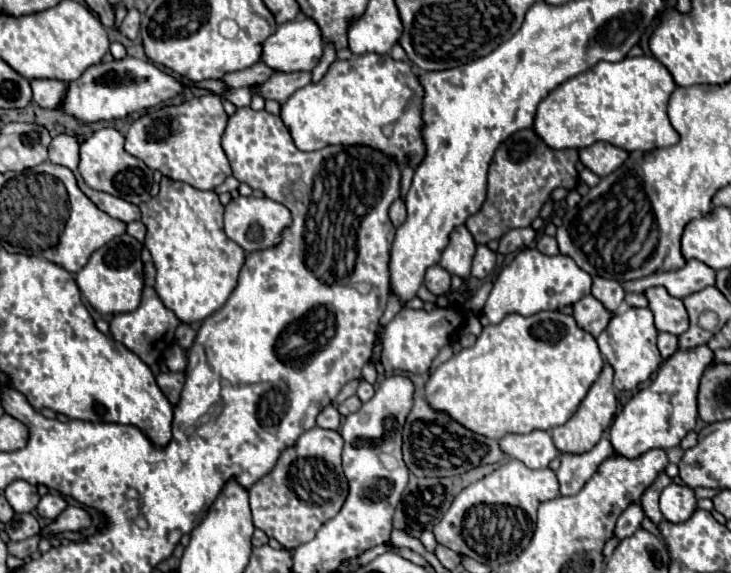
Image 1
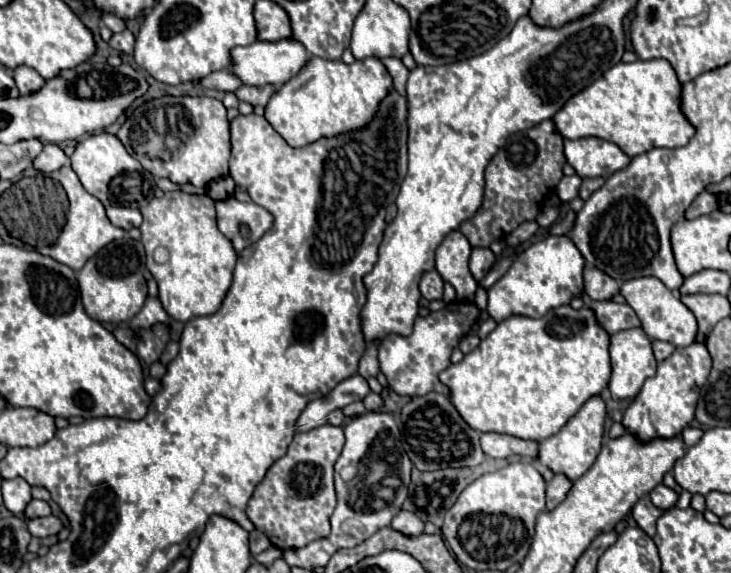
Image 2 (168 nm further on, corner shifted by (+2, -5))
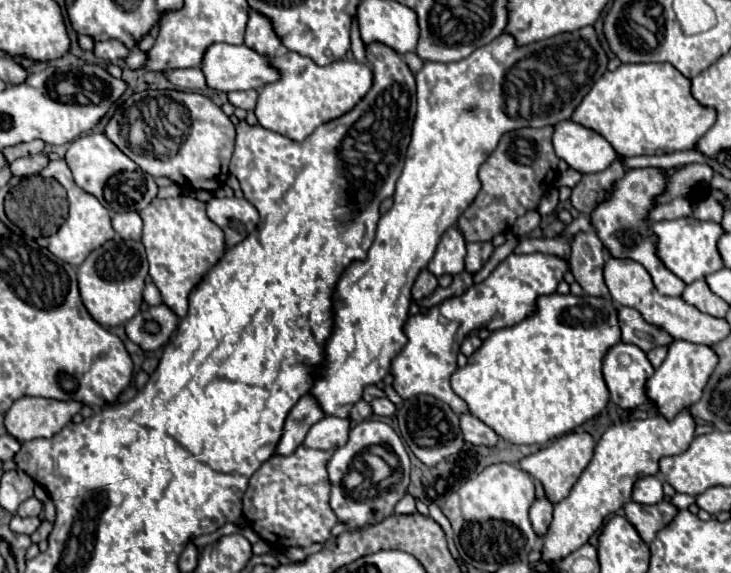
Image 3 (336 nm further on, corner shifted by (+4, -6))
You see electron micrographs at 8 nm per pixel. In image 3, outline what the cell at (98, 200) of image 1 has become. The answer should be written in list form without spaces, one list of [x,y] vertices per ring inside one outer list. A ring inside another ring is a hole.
[[[137,212],[113,214],[113,228],[123,240],[141,240],[141,224]]]

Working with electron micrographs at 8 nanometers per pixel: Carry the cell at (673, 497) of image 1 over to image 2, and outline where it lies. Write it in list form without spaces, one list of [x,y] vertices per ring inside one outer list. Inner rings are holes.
[[[657,485],[657,487],[649,493],[649,497],[651,497],[653,505],[659,507],[659,509],[663,509],[663,511],[673,509],[673,507],[677,505],[677,499],[679,499],[679,495],[677,495],[673,489],[665,487],[665,485]]]

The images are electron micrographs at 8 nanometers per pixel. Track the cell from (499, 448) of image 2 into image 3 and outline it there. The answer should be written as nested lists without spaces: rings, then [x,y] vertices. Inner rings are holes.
[[[461,414],[459,422],[461,422],[465,442],[469,442],[469,444],[489,444],[489,446],[493,446],[497,442],[497,434],[487,424],[483,424],[477,416]]]

